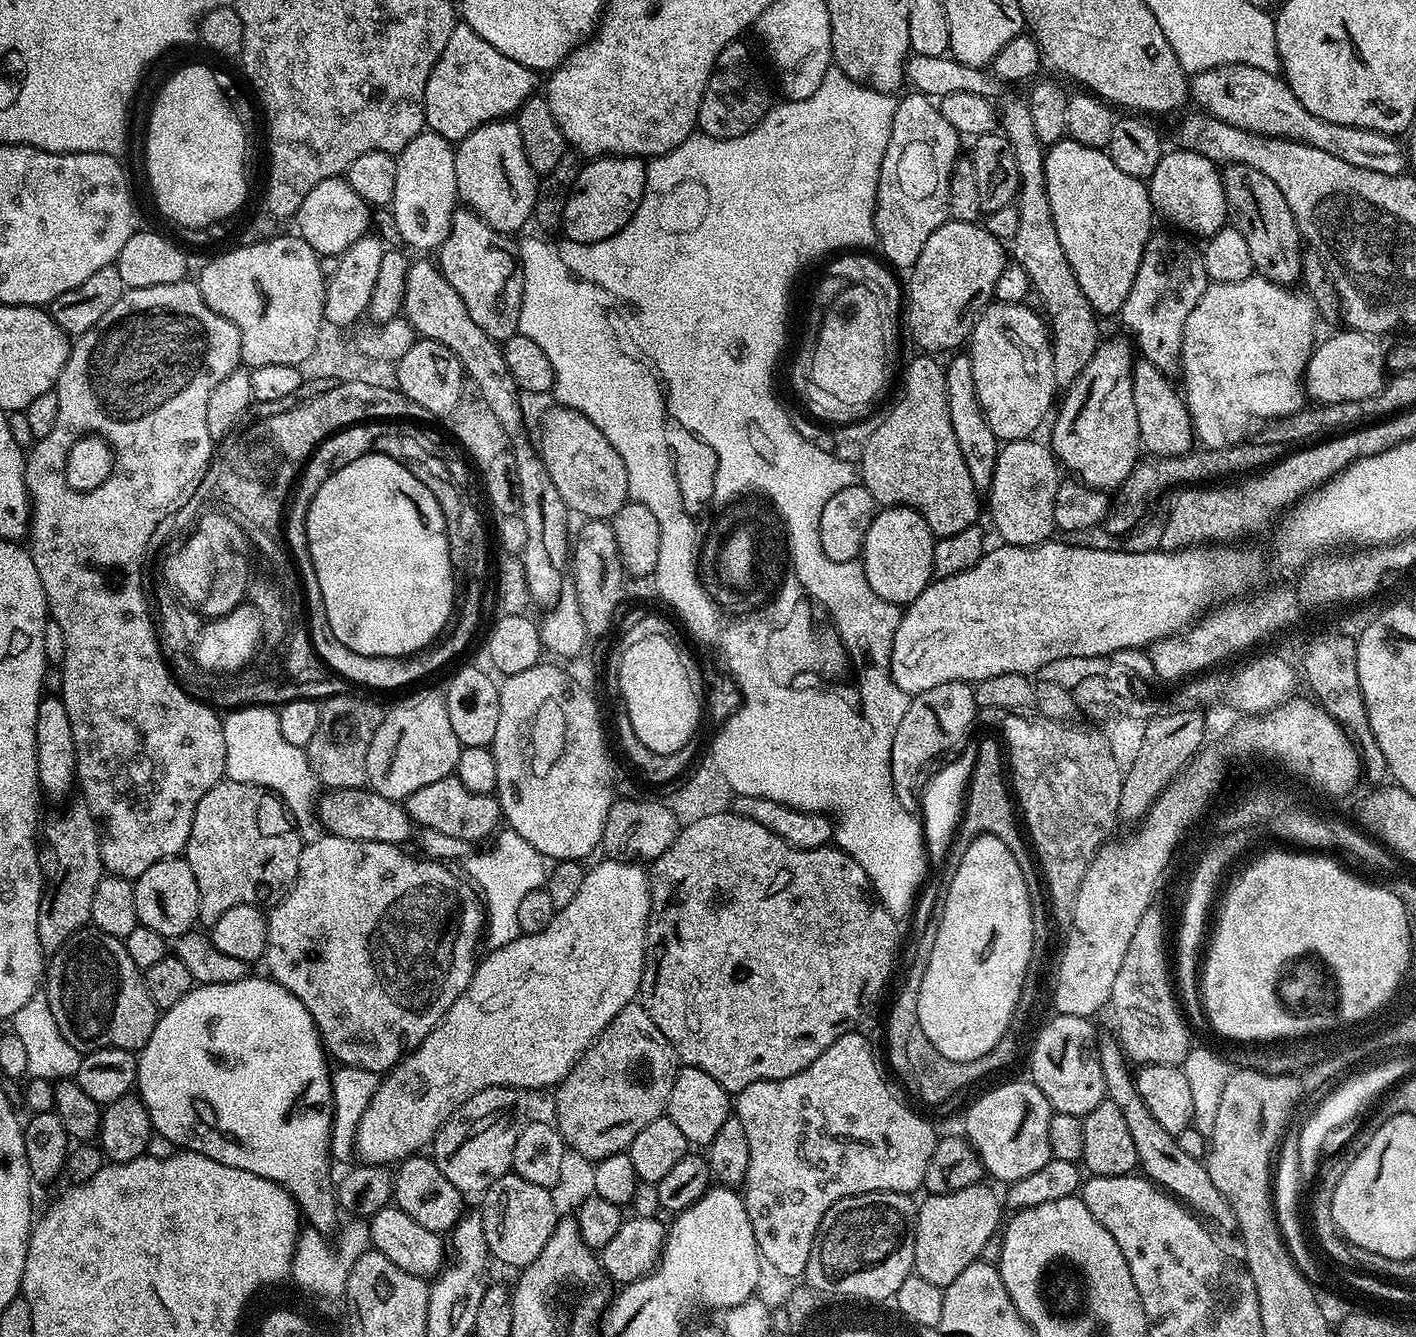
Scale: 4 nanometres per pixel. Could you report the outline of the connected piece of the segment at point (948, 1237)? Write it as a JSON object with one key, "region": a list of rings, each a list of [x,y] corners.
{"region":[[[981,1182],[950,1194],[928,1194],[923,1197],[924,1201],[919,1201],[912,1263],[915,1275],[945,1289],[950,1282],[954,1282],[954,1278],[958,1278],[958,1274],[962,1274],[962,1270],[966,1270],[966,1266],[981,1259],[982,1246],[986,1246],[990,1237],[997,1235],[1002,1224],[1001,1197],[999,1200],[986,1185]]]}

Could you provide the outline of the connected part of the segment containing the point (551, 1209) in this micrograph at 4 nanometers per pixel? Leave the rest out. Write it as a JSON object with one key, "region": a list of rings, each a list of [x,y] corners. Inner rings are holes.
{"region":[[[509,1174],[498,1178],[482,1194],[484,1200],[478,1205],[482,1218],[482,1234],[486,1234],[486,1246],[489,1257],[508,1268],[522,1270],[542,1254],[550,1234],[554,1234],[554,1226],[558,1219],[556,1200],[553,1193],[542,1186],[534,1186],[534,1182],[526,1182],[526,1178]]]}

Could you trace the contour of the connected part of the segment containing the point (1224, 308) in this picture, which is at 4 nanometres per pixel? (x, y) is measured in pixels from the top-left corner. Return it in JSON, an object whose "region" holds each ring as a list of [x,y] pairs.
{"region":[[[1253,274],[1242,282],[1209,283],[1202,298],[1198,298],[1198,306],[1190,310],[1180,347],[1178,372],[1184,375],[1182,395],[1188,413],[1192,415],[1194,436],[1203,447],[1220,448],[1240,444],[1249,439],[1248,431],[1252,427],[1255,429],[1265,422],[1279,420],[1305,407],[1306,393],[1302,387],[1302,377],[1317,339],[1318,315],[1311,297],[1300,290],[1292,291],[1296,290]]]}

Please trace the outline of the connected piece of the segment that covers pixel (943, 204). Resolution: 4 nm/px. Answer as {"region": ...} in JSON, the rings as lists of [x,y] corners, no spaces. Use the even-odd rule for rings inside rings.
{"region":[[[909,91],[909,96],[900,96],[896,101],[894,122],[890,130],[890,142],[886,142],[886,154],[882,158],[882,170],[878,178],[876,191],[876,213],[874,226],[876,227],[876,244],[884,251],[883,259],[893,269],[911,270],[918,262],[918,256],[930,234],[938,230],[948,215],[948,183],[952,167],[956,165],[960,152],[962,136],[950,126],[940,113],[939,107],[929,97],[921,92]]]}

